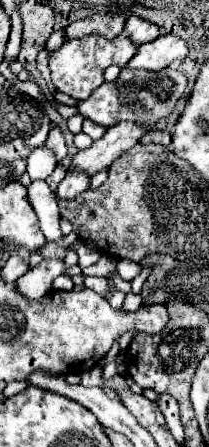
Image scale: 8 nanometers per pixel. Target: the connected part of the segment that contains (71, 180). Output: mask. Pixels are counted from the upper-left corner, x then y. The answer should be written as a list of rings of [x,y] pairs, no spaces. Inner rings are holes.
[[[66,173],[62,183],[58,185],[56,197],[58,199],[74,199],[76,195],[80,195],[82,191],[86,191],[90,187],[90,179],[92,177],[86,177],[86,173]]]

